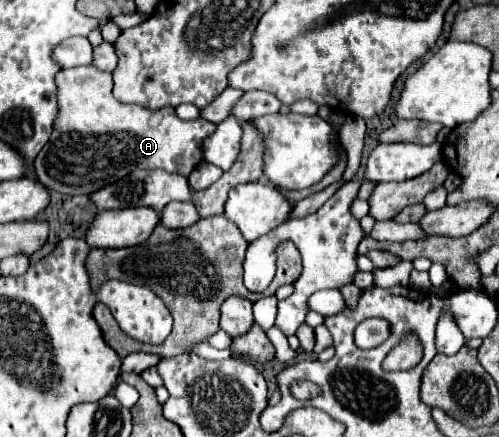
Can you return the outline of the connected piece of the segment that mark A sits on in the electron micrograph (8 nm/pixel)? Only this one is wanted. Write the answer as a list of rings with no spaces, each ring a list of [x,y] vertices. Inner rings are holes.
[[[79,66],[67,68],[57,74],[57,100],[59,100],[59,116],[53,126],[51,140],[43,146],[39,156],[35,158],[35,174],[43,186],[49,190],[57,190],[61,194],[93,194],[103,186],[117,182],[121,176],[131,174],[135,168],[143,170],[167,170],[189,176],[191,170],[203,160],[203,142],[209,134],[215,132],[215,124],[205,118],[197,120],[181,120],[175,114],[175,108],[159,108],[147,110],[139,104],[123,104],[111,94],[113,78],[111,72],[103,72],[95,66]]]

